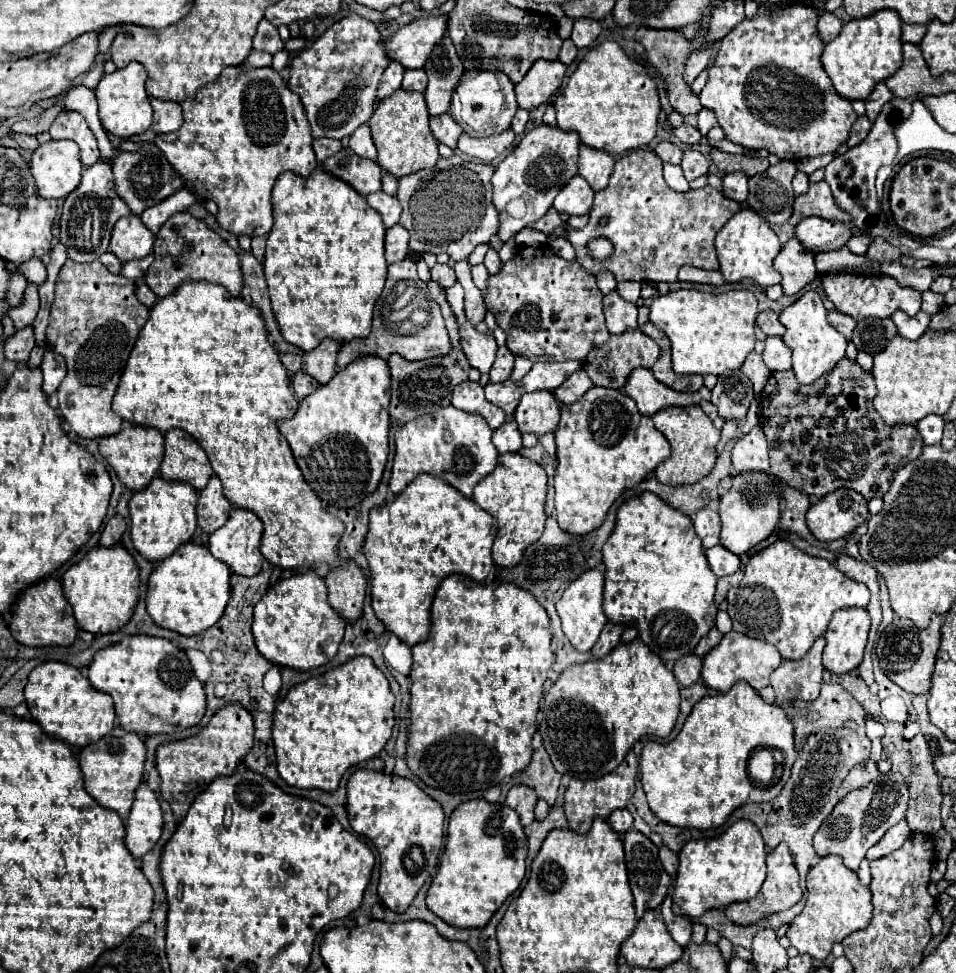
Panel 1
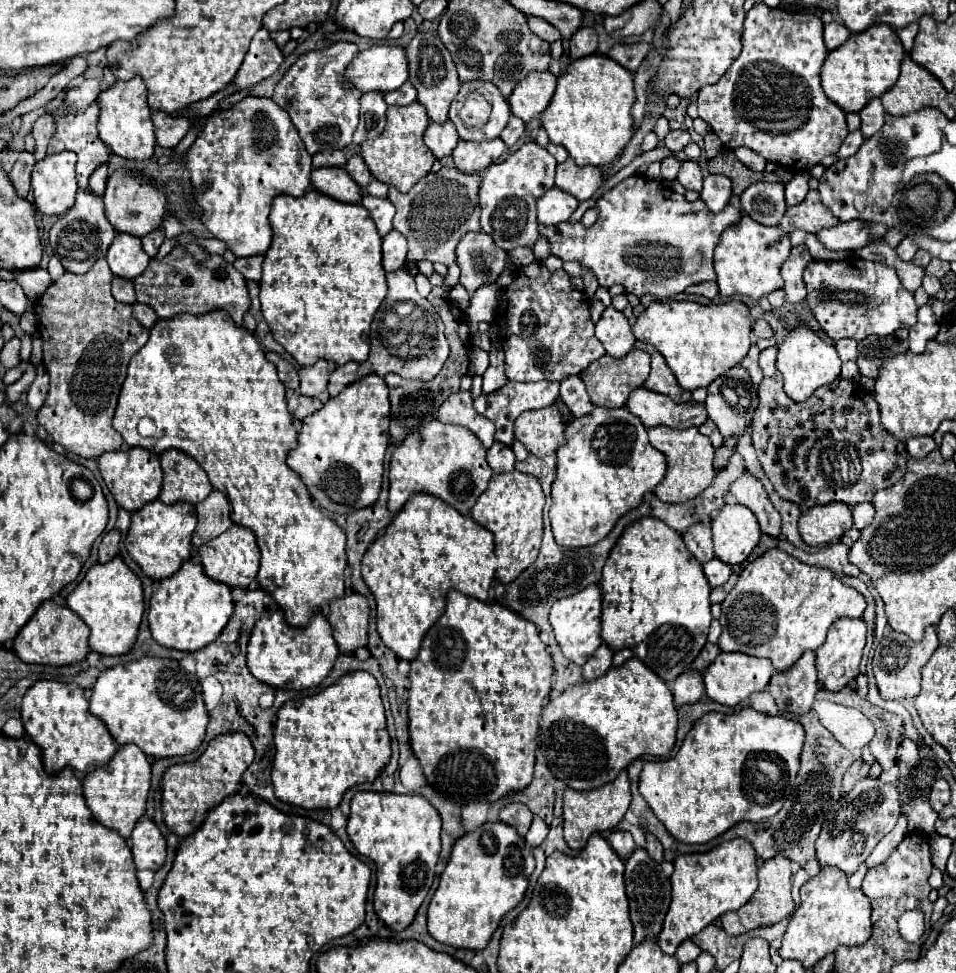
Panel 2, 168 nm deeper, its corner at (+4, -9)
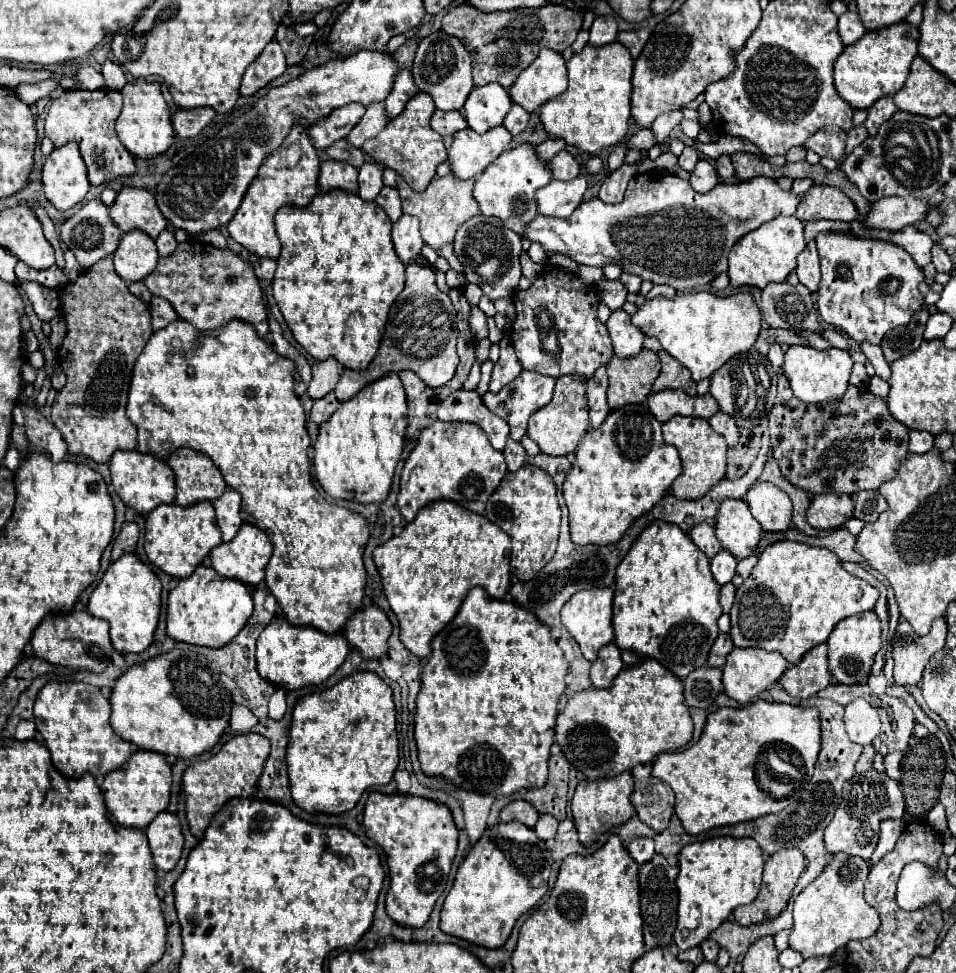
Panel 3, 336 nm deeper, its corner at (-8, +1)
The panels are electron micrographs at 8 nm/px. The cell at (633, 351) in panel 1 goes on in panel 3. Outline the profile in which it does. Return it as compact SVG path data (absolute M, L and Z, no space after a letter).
M642 349L630 359L612 357L608 361L608 405L620 409L624 405L642 403L660 373L660 359L654 351Z

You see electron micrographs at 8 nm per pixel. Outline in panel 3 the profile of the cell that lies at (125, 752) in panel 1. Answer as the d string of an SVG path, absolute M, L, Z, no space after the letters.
M138 749L132 753L130 761L120 767L118 771L112 771L102 781L102 793L108 811L114 815L118 825L124 825L128 829L146 829L152 819L166 811L170 801L170 785L172 785L172 769L164 755L154 751Z

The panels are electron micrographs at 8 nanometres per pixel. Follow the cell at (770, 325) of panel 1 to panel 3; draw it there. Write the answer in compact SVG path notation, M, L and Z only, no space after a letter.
M768 283L762 289L762 319L768 327L780 327L790 331L822 333L824 327L814 309L812 293L804 285Z

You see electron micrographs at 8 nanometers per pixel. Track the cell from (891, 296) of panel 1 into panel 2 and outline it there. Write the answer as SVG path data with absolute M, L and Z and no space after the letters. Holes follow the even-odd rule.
M850 257L844 261L812 261L804 271L804 283L808 289L808 305L814 311L820 327L832 341L850 337L864 339L866 335L890 335L900 327L912 327L916 323L914 295L906 291L892 267L882 263ZM840 293L854 293L852 301L840 301Z

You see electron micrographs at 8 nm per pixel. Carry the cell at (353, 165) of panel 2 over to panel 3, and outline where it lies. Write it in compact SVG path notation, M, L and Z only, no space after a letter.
M364 163L358 175L358 197L362 197L364 201L374 201L382 187L382 171L378 169L378 165Z

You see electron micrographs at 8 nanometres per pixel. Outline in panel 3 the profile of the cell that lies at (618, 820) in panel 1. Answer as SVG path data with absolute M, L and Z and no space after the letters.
M634 837L628 845L628 853L634 857L638 865L644 865L654 857L654 841L646 837Z

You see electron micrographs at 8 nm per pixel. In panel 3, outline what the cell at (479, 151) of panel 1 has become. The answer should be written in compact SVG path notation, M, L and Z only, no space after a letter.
M502 125L490 129L484 135L478 135L472 129L462 129L454 133L446 163L450 165L450 171L456 179L474 179L508 149L510 141L512 135Z

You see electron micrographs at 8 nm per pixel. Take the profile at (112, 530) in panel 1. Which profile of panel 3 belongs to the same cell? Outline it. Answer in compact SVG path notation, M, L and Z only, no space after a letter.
M124 523L118 539L112 547L112 561L120 559L124 553L134 553L138 541L138 525L136 523Z

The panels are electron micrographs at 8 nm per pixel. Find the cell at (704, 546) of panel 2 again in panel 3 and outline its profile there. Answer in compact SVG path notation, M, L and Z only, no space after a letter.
M700 523L690 531L690 539L694 541L694 545L706 555L706 557L714 557L718 551L722 551L722 545L718 543L716 535L714 535L714 527L710 527L708 523Z

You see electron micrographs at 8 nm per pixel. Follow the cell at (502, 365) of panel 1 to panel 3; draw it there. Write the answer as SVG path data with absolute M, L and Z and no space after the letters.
M504 335L504 339L500 341L500 359L494 365L492 381L490 381L488 391L498 393L504 385L514 381L520 373L522 373L522 365L520 365L520 361L518 361L518 357L516 357L516 353L512 349L510 335Z

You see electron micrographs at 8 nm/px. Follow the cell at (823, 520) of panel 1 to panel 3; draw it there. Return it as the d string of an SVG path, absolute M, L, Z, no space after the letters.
M816 495L806 511L814 529L836 529L852 517L854 503L848 495Z

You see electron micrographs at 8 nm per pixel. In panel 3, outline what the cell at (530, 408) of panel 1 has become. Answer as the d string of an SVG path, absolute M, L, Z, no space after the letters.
M578 395L576 397L576 405L546 405L544 409L536 411L532 417L530 417L530 423L528 423L528 437L540 447L542 453L546 455L552 455L552 457L566 457L566 455L572 455L580 443L580 439L588 433L590 429L590 419L588 419L588 401L586 401L586 395Z

